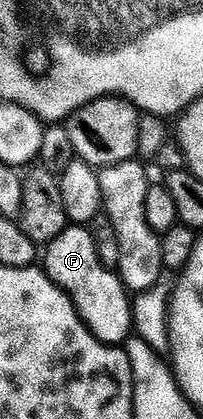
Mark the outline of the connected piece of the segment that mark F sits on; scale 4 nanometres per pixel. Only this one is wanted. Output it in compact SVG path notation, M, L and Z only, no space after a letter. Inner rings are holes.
M68 227L60 235L56 235L56 239L45 246L44 268L52 283L56 283L68 295L80 319L90 328L90 334L105 345L118 347L126 343L122 341L132 337L132 297L117 272L101 263L95 234L90 234L89 231L86 227Z

